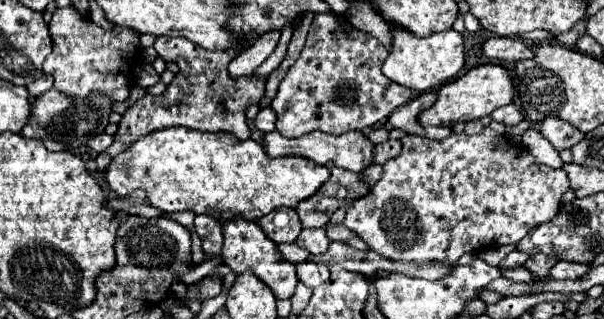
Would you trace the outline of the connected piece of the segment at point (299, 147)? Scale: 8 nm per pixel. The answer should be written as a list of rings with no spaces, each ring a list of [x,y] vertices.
[[[274,130],[274,132],[264,136],[264,148],[266,148],[266,154],[270,154],[270,156],[292,156],[292,154],[296,154],[296,156],[310,158],[320,166],[324,166],[326,162],[334,162],[338,168],[344,168],[350,172],[362,172],[374,164],[374,148],[376,146],[360,130],[346,132],[340,136],[332,136],[332,134],[324,134],[324,132],[310,132],[310,134],[304,134],[300,138],[284,138],[282,134],[278,134]]]

